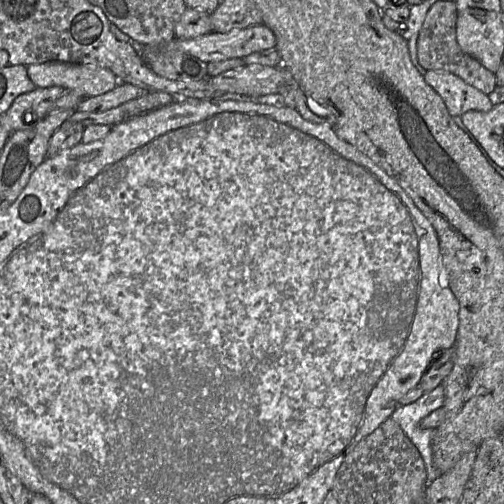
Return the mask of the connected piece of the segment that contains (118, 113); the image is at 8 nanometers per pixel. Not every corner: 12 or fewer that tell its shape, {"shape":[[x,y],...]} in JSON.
{"shape":[[145,92],[109,110],[74,110],[67,120],[115,125],[175,97]]}

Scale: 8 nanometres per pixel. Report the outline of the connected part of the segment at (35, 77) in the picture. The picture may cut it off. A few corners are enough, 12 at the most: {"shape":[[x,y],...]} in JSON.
{"shape":[[59,61],[29,65],[36,88],[60,86],[85,98],[120,82],[108,69]]}

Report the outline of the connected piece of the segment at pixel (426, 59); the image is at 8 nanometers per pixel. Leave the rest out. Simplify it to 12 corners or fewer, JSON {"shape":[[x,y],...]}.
{"shape":[[437,1],[417,40],[425,70],[450,72],[484,94],[495,73],[462,51],[457,7]]}

